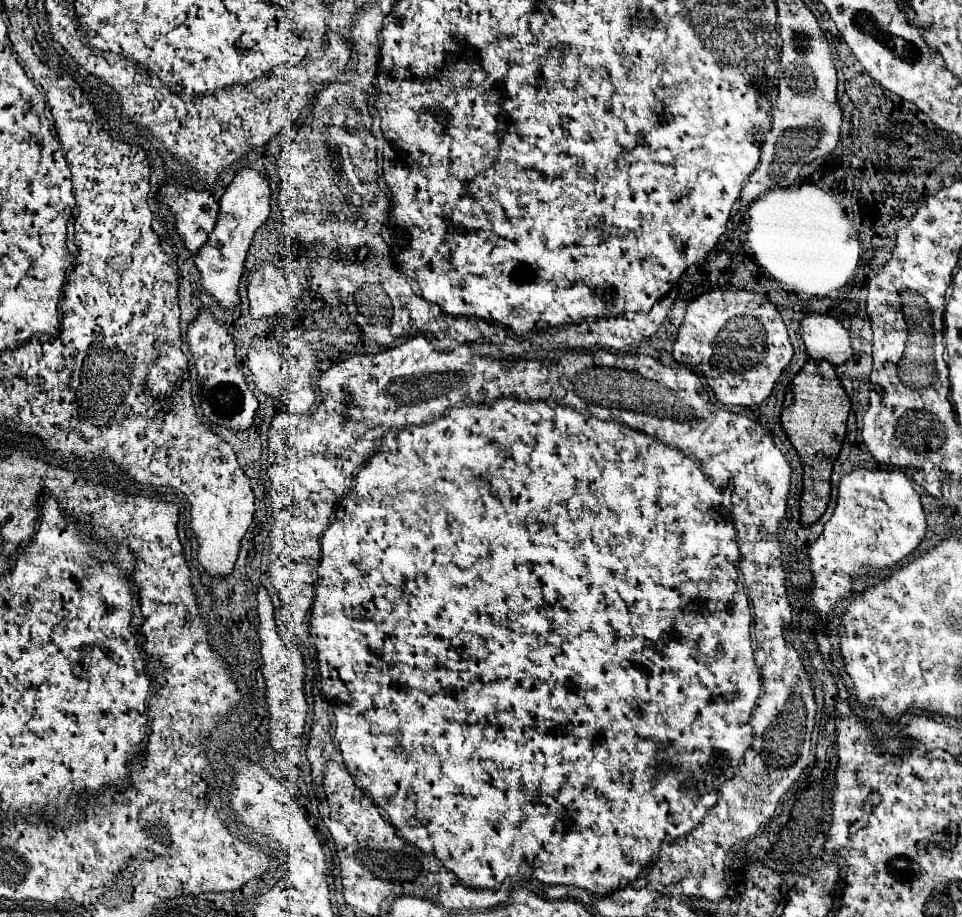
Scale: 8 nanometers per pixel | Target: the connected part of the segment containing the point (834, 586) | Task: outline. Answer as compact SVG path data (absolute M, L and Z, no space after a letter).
M853 469L839 481L837 507L825 523L823 533L809 549L813 573L813 609L823 621L835 603L851 595L851 579L869 569L887 569L909 557L925 537L927 521L919 495L901 471Z

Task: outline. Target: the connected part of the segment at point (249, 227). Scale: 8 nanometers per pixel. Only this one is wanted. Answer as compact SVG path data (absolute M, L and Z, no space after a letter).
M241 169L219 201L219 215L215 227L209 231L209 241L195 257L203 291L217 299L219 307L223 307L227 313L233 313L239 303L237 285L243 275L243 263L255 229L269 217L269 197L271 189L267 179L253 169Z

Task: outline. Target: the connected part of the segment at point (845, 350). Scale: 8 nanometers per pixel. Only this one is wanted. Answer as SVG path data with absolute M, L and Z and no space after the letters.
M807 315L801 321L801 337L809 357L841 365L853 357L849 331L829 315Z

